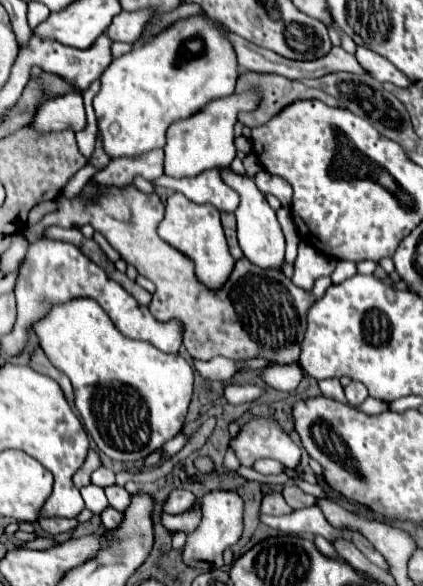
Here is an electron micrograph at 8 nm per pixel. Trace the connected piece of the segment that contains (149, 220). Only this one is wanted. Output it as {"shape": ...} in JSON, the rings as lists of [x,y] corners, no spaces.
{"shape":[[[133,188],[133,190],[121,190],[121,194],[111,194],[109,198],[101,198],[101,202],[81,202],[81,198],[73,198],[73,200],[57,198],[55,204],[57,204],[55,212],[47,214],[35,226],[29,226],[27,240],[29,242],[39,240],[41,232],[53,224],[63,226],[63,228],[91,224],[97,232],[101,232],[109,240],[109,244],[121,254],[121,258],[125,262],[131,262],[139,274],[147,276],[155,284],[157,290],[155,290],[153,300],[149,304],[151,314],[157,320],[177,318],[185,324],[183,346],[187,348],[187,352],[193,358],[211,360],[215,356],[225,356],[233,362],[249,362],[253,358],[263,358],[271,364],[295,364],[299,360],[301,342],[303,342],[305,330],[307,330],[307,312],[313,306],[315,298],[311,292],[295,286],[291,282],[291,278],[287,278],[281,270],[275,270],[275,268],[263,270],[263,268],[255,266],[253,262],[249,262],[247,258],[241,258],[235,262],[235,268],[233,268],[231,276],[227,278],[227,282],[221,288],[211,290],[197,280],[193,262],[185,254],[181,254],[179,250],[175,250],[173,246],[169,246],[165,240],[159,238],[157,226],[163,220],[165,206],[161,204],[157,194],[143,194],[141,190]]]}

